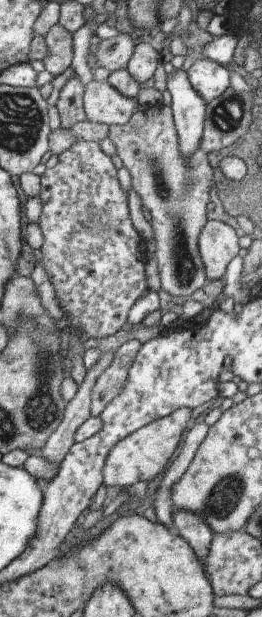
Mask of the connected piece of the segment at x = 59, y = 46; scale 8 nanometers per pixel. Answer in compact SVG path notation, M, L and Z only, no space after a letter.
M58 23L51 26L44 36L47 53L42 63L53 78L70 67L72 59L72 35Z

